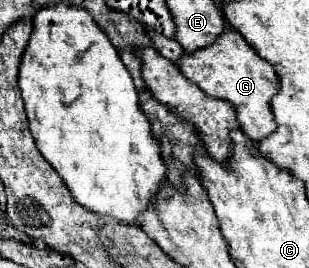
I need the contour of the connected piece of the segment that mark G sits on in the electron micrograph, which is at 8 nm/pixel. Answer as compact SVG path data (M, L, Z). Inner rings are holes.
M224 29L224 33L212 45L194 53L182 53L176 65L182 75L196 83L206 95L232 103L242 131L252 141L262 139L274 131L276 123L270 111L270 97L278 91L278 77L272 65L258 57L258 53L254 53L254 49L242 39L238 31Z

